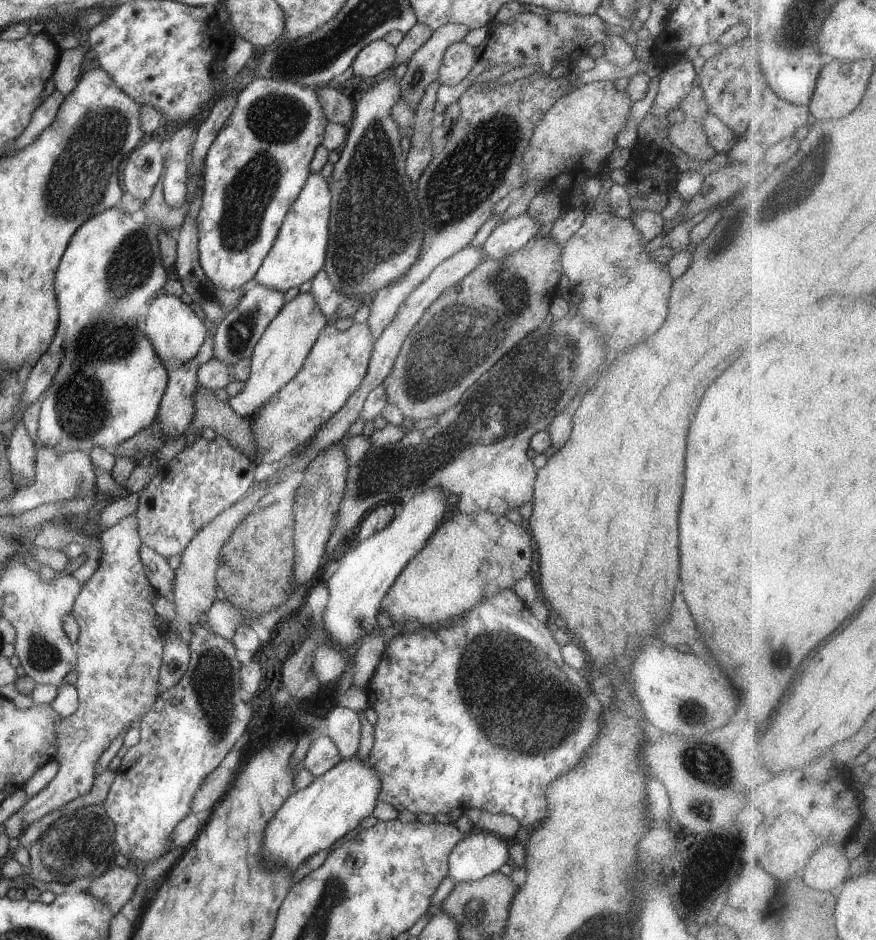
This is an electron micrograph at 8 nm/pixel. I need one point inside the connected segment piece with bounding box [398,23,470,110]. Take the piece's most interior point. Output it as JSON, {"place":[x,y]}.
{"place":[423,66]}

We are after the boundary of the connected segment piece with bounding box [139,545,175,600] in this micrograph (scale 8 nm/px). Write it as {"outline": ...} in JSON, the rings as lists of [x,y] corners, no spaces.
{"outline":[[[144,545],[140,548],[139,555],[146,566],[148,580],[150,580],[152,588],[156,590],[158,597],[164,596],[167,600],[171,600],[175,572],[168,564],[168,559]]]}

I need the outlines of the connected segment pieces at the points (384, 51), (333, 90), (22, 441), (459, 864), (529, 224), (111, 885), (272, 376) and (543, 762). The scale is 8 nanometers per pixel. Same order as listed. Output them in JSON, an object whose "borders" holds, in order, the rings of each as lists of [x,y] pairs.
{"borders":[[[[378,39],[367,44],[354,58],[352,72],[361,78],[376,78],[376,76],[396,60],[396,47],[384,39]]],[[[338,83],[321,85],[316,94],[326,118],[349,129],[354,118],[354,104],[342,87]]],[[[22,422],[7,436],[6,458],[10,462],[10,470],[14,476],[22,478],[24,482],[35,480],[37,470],[35,444]]],[[[475,831],[471,836],[465,836],[450,852],[448,856],[448,878],[456,882],[475,881],[492,874],[499,868],[510,861],[509,858],[509,841],[505,841],[492,833]]],[[[528,211],[494,228],[486,242],[481,244],[484,250],[484,261],[502,260],[512,252],[518,252],[531,238],[540,233],[540,224]]],[[[128,867],[112,868],[94,877],[86,892],[108,904],[112,914],[116,914],[132,898],[138,886],[138,875]]],[[[310,292],[299,293],[290,302],[284,304],[254,347],[250,376],[244,382],[242,392],[238,396],[230,397],[227,402],[229,407],[242,418],[246,417],[248,420],[256,418],[262,408],[274,399],[276,392],[296,376],[327,324],[322,310],[314,300],[314,294]]],[[[513,589],[504,590],[497,596],[498,600],[496,598],[480,600],[472,610],[468,610],[464,616],[456,616],[456,620],[452,622],[444,622],[437,627],[423,627],[416,631],[407,629],[404,633],[392,638],[385,650],[394,660],[392,664],[388,664],[386,674],[384,674],[384,680],[388,680],[386,682],[388,686],[378,684],[376,670],[367,684],[366,690],[374,692],[374,696],[367,696],[368,702],[370,702],[370,707],[377,712],[378,719],[373,726],[373,747],[366,760],[372,768],[376,768],[376,774],[381,776],[382,790],[378,795],[378,800],[390,804],[398,813],[408,810],[416,815],[422,812],[432,816],[447,815],[450,810],[464,806],[464,808],[488,810],[490,814],[498,812],[498,814],[514,816],[524,828],[538,826],[544,822],[544,816],[548,814],[548,802],[544,796],[548,784],[556,780],[556,776],[562,776],[564,772],[568,772],[568,768],[574,768],[584,758],[584,752],[588,752],[588,748],[592,746],[592,740],[596,740],[600,732],[600,716],[604,708],[592,694],[586,676],[570,668],[562,660],[560,646],[554,640],[554,634],[548,630],[547,624],[543,624],[532,616],[528,606],[518,598]]]]}

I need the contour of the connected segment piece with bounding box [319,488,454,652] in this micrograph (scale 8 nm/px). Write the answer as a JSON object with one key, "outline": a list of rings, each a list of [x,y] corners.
{"outline":[[[440,488],[423,490],[399,506],[396,518],[392,520],[388,528],[361,540],[357,548],[345,553],[344,558],[340,560],[338,570],[324,581],[328,587],[328,603],[319,620],[322,622],[326,634],[329,634],[328,640],[331,644],[344,648],[346,652],[352,646],[357,647],[362,638],[374,630],[374,626],[380,621],[382,599],[396,578],[400,576],[408,561],[416,556],[421,548],[424,548],[424,544],[432,536],[432,533],[436,532],[436,528],[453,512],[454,509],[449,506],[446,499],[447,494],[444,494]]]}

